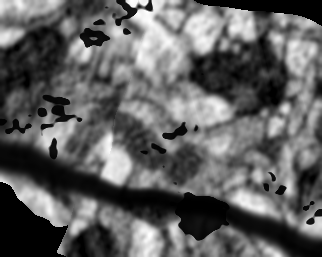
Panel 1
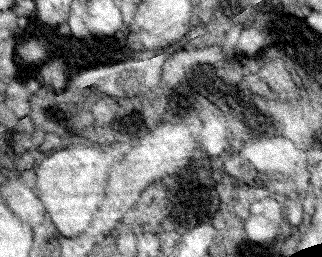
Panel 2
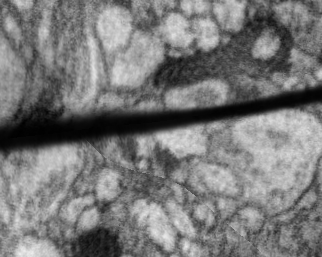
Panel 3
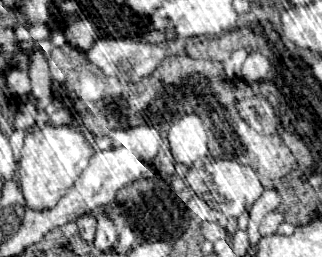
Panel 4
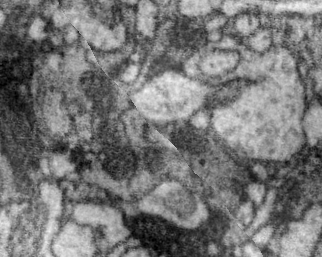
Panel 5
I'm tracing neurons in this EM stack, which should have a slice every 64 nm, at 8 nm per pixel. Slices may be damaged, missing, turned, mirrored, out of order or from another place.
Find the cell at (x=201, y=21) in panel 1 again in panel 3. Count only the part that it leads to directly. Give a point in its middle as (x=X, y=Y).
(x=175, y=31)

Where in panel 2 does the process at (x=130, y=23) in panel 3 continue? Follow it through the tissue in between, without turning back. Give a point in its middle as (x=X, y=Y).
(x=167, y=3)

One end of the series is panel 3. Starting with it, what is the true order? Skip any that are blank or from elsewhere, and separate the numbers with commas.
3, 5, 2, 4, 1

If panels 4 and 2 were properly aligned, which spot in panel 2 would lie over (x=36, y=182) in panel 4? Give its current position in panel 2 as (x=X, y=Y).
(x=62, y=209)

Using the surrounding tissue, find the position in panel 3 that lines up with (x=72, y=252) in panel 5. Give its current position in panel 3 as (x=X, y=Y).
(x=117, y=21)

